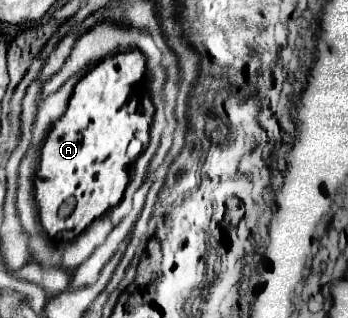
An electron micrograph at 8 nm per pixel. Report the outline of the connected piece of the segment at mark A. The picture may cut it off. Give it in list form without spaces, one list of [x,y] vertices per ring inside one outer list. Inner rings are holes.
[[[133,50],[101,60],[75,84],[65,114],[51,126],[33,180],[39,222],[51,240],[73,240],[93,220],[121,202],[131,170],[127,146],[137,138],[143,148],[147,148],[149,126],[155,110],[149,94],[141,90],[143,76],[145,58],[141,52]],[[69,196],[77,198],[77,206],[67,220],[61,220],[57,210]]]

